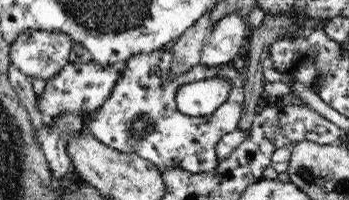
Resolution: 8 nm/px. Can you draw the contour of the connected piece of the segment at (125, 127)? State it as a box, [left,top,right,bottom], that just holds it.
[89,48,245,174]

